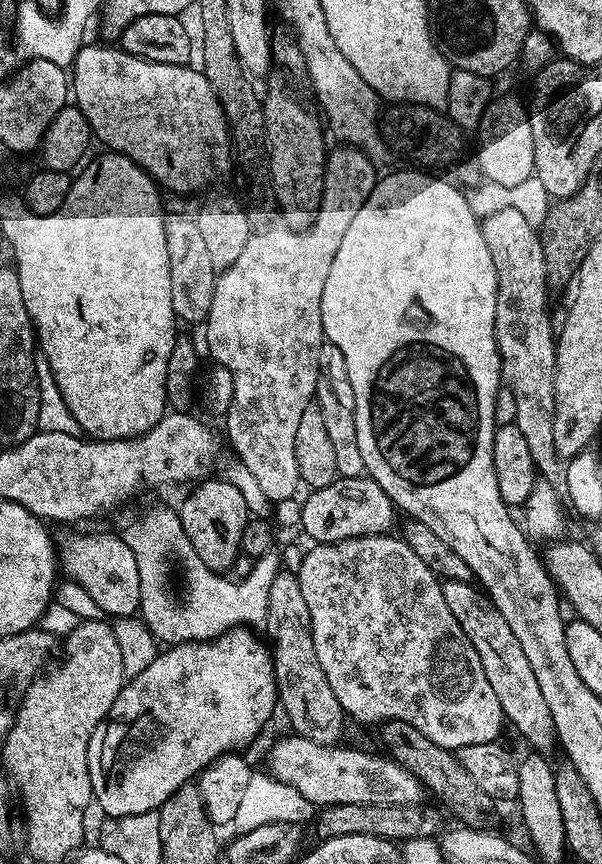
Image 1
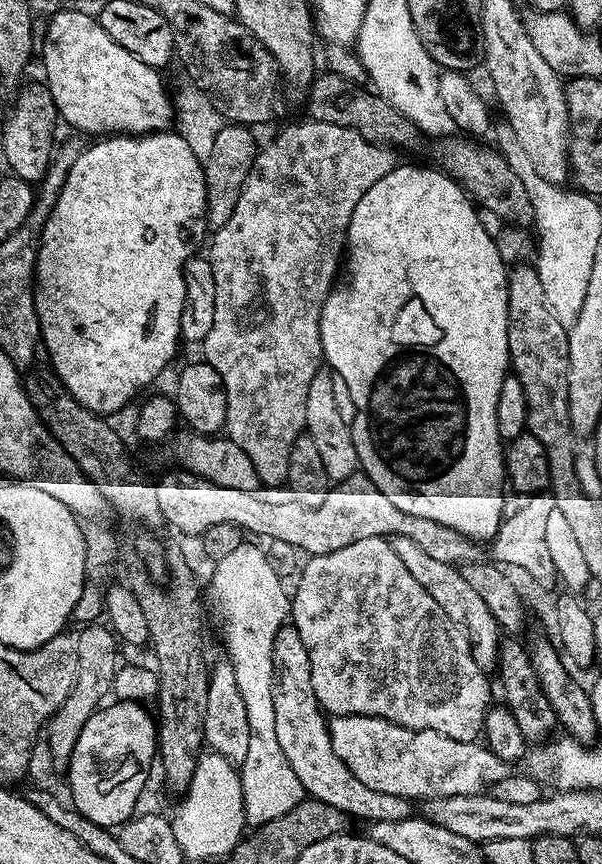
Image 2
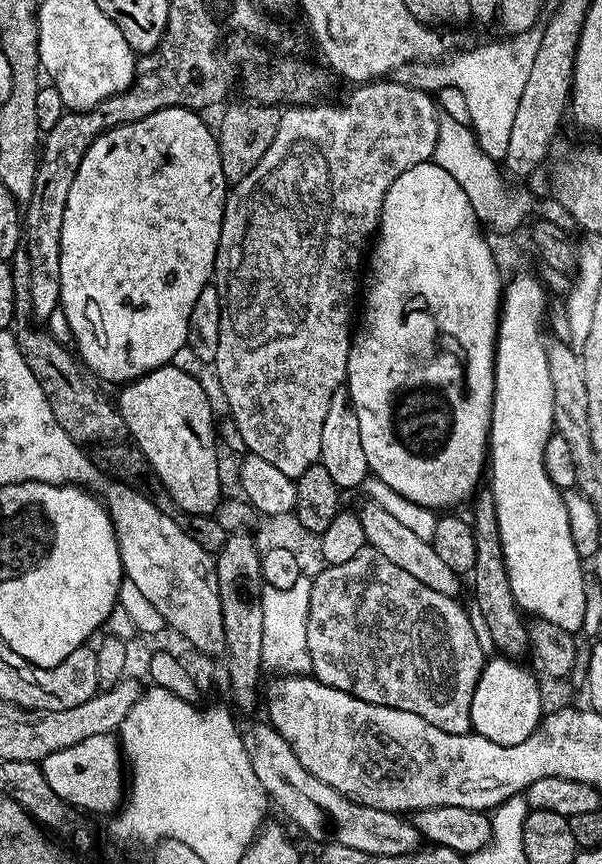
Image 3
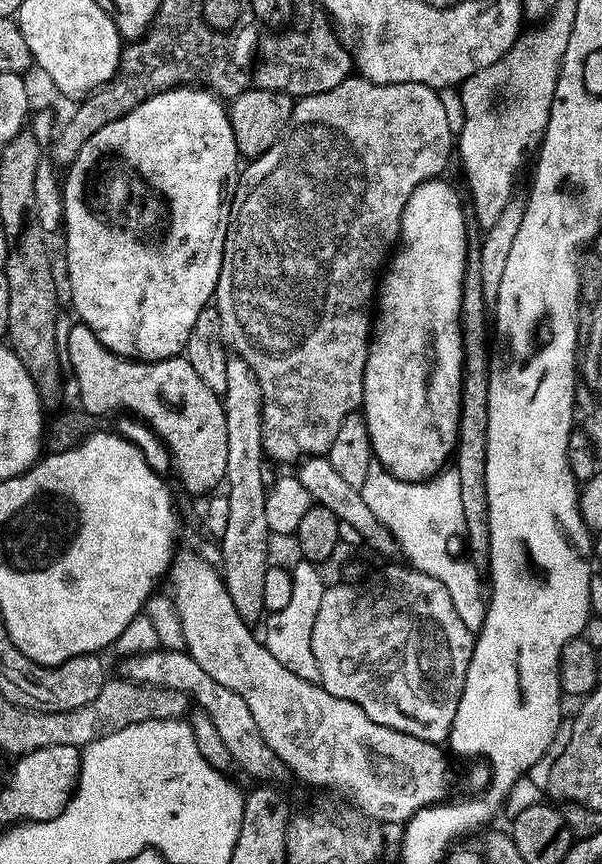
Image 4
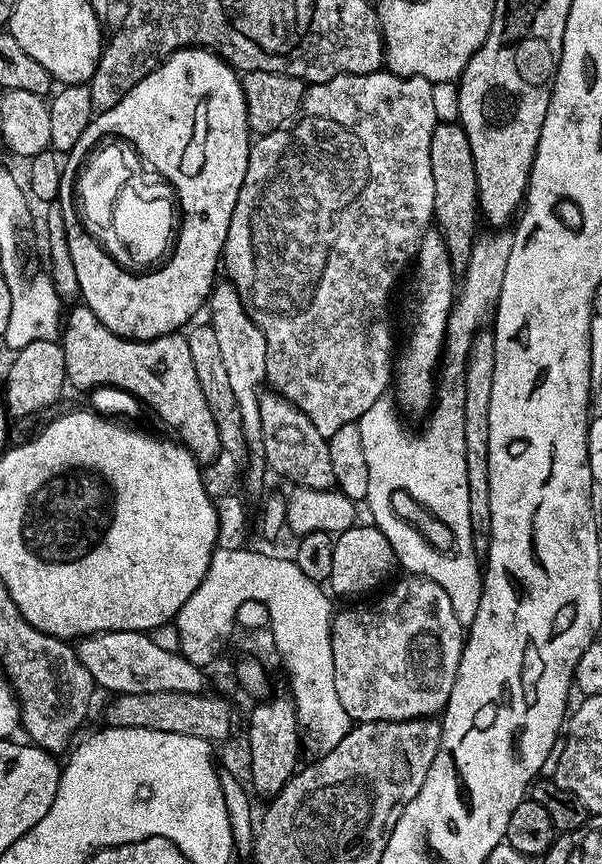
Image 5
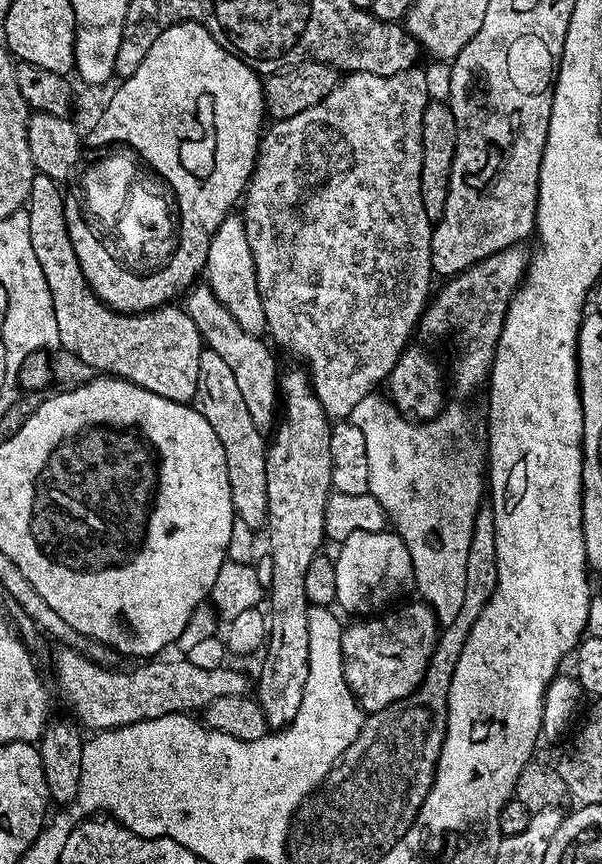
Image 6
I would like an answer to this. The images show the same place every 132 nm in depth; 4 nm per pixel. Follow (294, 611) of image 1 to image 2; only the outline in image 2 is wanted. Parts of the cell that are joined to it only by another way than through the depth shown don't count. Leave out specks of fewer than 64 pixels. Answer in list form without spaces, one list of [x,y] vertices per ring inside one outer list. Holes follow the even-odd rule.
[[[284,626],[275,633],[274,638],[276,638],[276,646],[274,648],[273,645],[272,648],[273,655],[274,652],[276,654],[274,684],[278,689],[275,693],[274,707],[278,740],[307,795],[311,799],[321,800],[342,810],[350,818],[357,816],[365,822],[373,820],[398,822],[413,819],[413,801],[407,796],[382,794],[378,790],[370,790],[348,768],[343,757],[336,753],[336,747],[332,745],[330,720],[316,696],[310,654],[300,631],[294,626]]]

